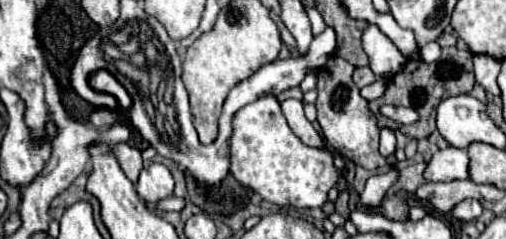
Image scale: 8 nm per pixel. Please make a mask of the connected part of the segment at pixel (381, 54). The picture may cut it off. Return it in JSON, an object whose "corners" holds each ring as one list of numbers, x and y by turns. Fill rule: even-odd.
{"corners":[[368,24,368,28,362,34,362,44,364,44,364,52,370,58,370,68,376,76,390,78,404,68,406,58,392,44,392,40,384,36,380,28,376,28,376,24]]}

